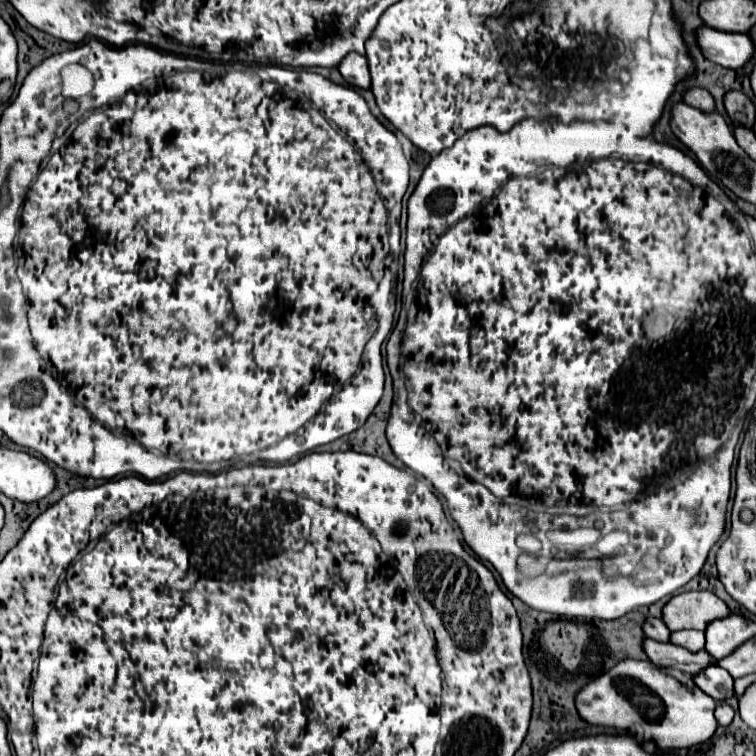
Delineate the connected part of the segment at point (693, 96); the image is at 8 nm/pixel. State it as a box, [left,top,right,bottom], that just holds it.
[684,88,716,112]

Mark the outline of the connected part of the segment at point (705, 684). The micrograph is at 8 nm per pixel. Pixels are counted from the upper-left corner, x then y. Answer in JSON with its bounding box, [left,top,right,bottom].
[694,666,734,702]

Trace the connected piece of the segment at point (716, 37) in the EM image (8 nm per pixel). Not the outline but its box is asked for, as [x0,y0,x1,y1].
[698,26,754,68]

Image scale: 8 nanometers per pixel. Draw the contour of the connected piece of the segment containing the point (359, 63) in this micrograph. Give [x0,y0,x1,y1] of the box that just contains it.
[338,54,370,88]

